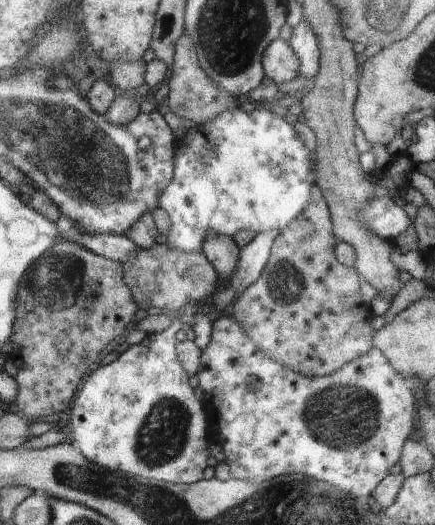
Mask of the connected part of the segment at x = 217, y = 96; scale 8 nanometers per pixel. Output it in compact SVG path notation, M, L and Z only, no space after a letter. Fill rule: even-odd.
M183 34L175 46L174 63L172 64L173 74L170 77L170 91L167 100L164 102L165 107L169 108L177 117L189 119L196 126L215 119L217 115L221 115L227 106L239 106L240 100L233 99L229 93L221 91L215 83L211 83L205 75L202 66L197 60L198 51L194 45L191 45L191 39Z

